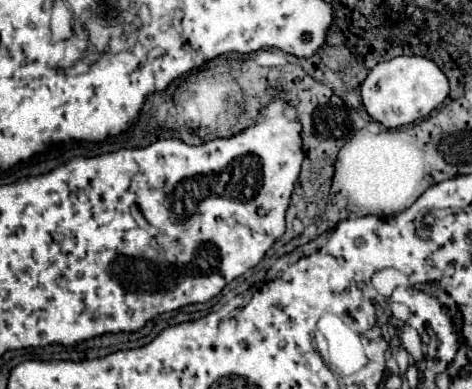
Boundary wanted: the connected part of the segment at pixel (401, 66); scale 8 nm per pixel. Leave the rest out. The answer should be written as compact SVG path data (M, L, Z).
M395 57L391 61L377 63L361 85L361 97L367 113L387 129L397 129L429 117L447 99L447 95L447 77L425 57Z

